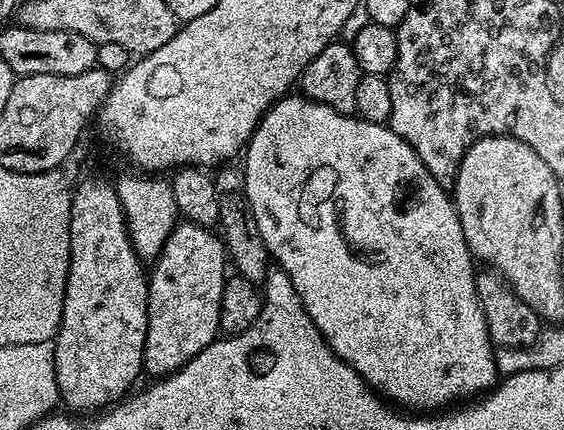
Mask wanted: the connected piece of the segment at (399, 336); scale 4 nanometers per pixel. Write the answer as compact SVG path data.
M285 96L273 104L264 113L262 121L256 125L256 131L253 132L243 155L244 191L252 210L252 219L256 221L256 227L269 255L275 261L277 258L280 261L277 262L279 269L285 270L290 276L310 320L314 320L326 344L340 359L349 362L377 394L408 412L440 412L453 404L475 399L493 389L498 382L496 350L476 291L478 270L477 267L472 267L472 251L466 244L460 214L449 191L440 186L434 176L430 176L426 164L418 160L414 148L410 148L410 144L406 144L402 136L394 133L391 126L382 122L368 122L351 114L339 114L334 108L323 106L321 102L313 102L311 98L292 97Z

